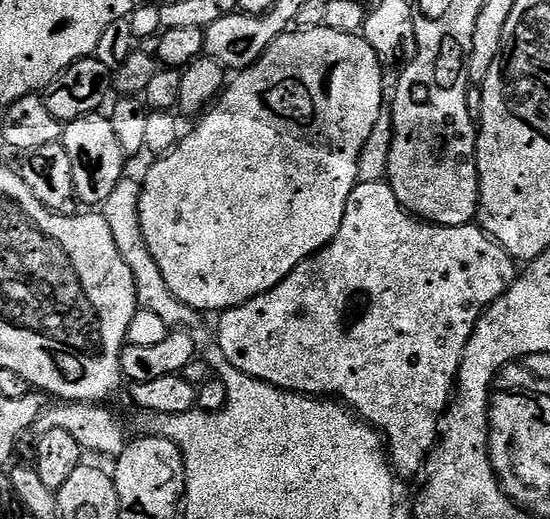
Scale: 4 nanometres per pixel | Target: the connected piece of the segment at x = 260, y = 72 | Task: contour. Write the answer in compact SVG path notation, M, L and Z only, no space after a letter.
M326 25L293 29L276 38L274 44L270 44L270 48L252 66L239 71L233 77L236 79L227 83L215 105L199 119L201 122L197 126L195 123L173 150L155 159L156 163L149 168L148 175L142 178L140 187L140 227L150 254L154 256L158 268L162 268L166 284L170 284L170 290L174 296L178 296L178 300L201 312L223 312L241 306L254 296L277 286L282 279L290 276L290 272L294 272L294 268L298 268L298 264L314 256L323 246L330 244L334 236L338 236L338 228L342 228L342 216L346 216L346 200L350 200L350 192L360 177L360 153L366 140L370 140L370 132L374 132L374 124L378 124L386 110L384 70L380 65L381 57L360 34L334 32Z

